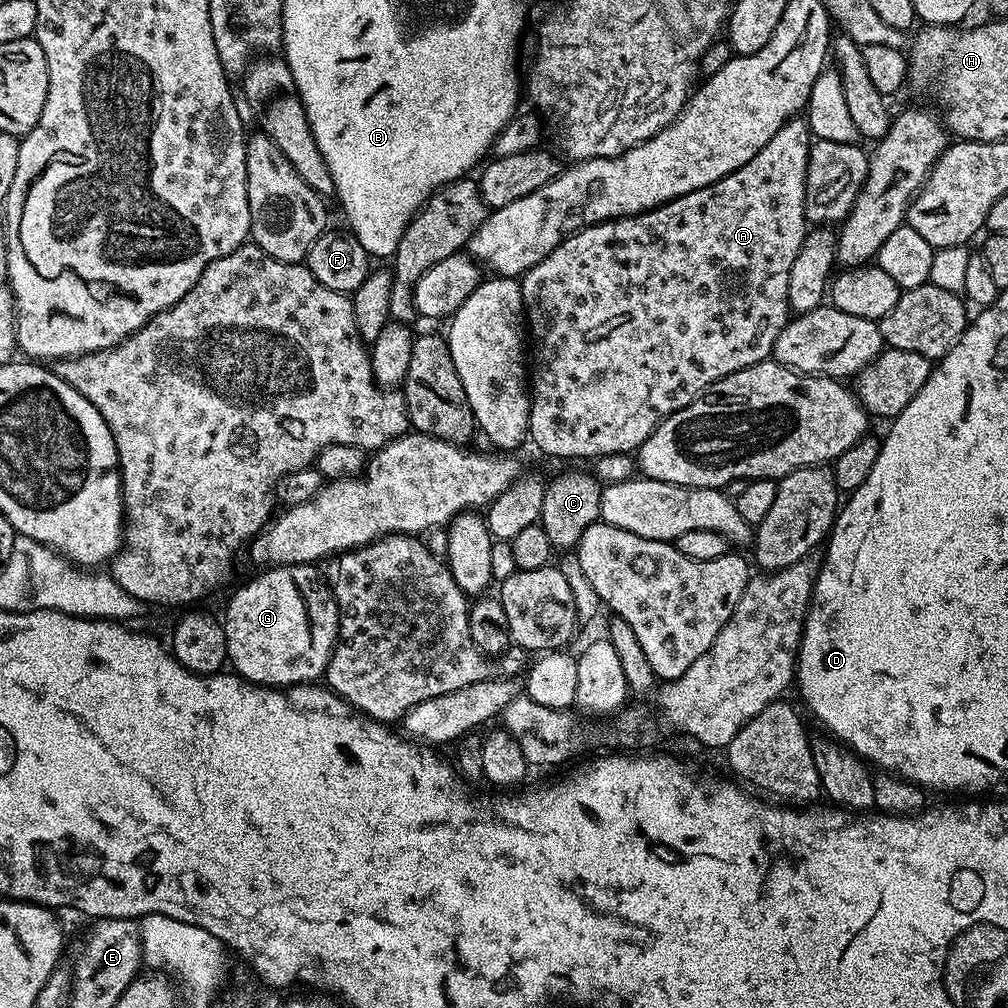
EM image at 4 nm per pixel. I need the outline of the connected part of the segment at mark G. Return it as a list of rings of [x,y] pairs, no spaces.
[[[281,564],[279,566],[269,567],[261,576],[256,576],[253,580],[248,580],[232,597],[228,600],[228,605],[224,608],[224,616],[222,615],[222,623],[224,625],[224,633],[226,634],[226,650],[231,667],[234,669],[235,675],[240,676],[243,680],[249,680],[251,684],[262,684],[265,688],[293,688],[296,684],[310,684],[319,681],[321,677],[327,673],[328,663],[332,657],[332,651],[336,648],[338,639],[337,633],[332,632],[312,632],[312,619],[328,620],[337,615],[338,609],[336,599],[332,597],[332,590],[328,587],[328,581],[323,571],[319,572],[316,564]]]

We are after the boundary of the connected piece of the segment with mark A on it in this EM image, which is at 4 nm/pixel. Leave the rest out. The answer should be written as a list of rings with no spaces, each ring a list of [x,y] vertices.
[[[790,119],[782,126],[782,130],[778,130],[778,134],[774,134],[774,138],[770,138],[770,142],[766,142],[766,146],[762,146],[762,150],[758,150],[758,154],[754,154],[754,158],[750,158],[750,162],[746,162],[746,166],[734,170],[726,178],[722,178],[718,182],[714,182],[702,190],[694,190],[690,194],[682,194],[678,198],[674,198],[662,206],[651,208],[648,212],[640,212],[637,216],[623,216],[620,220],[604,220],[600,224],[589,224],[581,227],[579,230],[576,230],[580,232],[573,231],[571,234],[565,235],[564,239],[560,241],[560,244],[550,255],[546,258],[542,258],[542,262],[538,262],[530,271],[524,273],[520,280],[520,289],[522,290],[522,298],[524,299],[526,328],[530,333],[530,399],[532,401],[532,409],[530,410],[530,418],[528,419],[528,431],[530,433],[531,443],[536,443],[548,456],[565,456],[568,460],[574,459],[575,456],[589,456],[589,458],[595,458],[597,456],[618,454],[619,452],[625,454],[635,453],[642,446],[642,442],[646,442],[646,438],[650,438],[652,431],[670,414],[674,414],[678,410],[690,406],[694,401],[701,399],[701,397],[722,378],[726,378],[730,374],[734,374],[746,366],[754,366],[758,362],[762,362],[771,357],[774,342],[790,319],[790,309],[788,307],[790,266],[794,266],[794,258],[798,258],[798,250],[802,250],[804,234],[810,227],[810,221],[806,211],[806,201],[808,199],[808,195],[806,194],[806,182],[808,181],[809,147],[810,133],[807,119]]]

